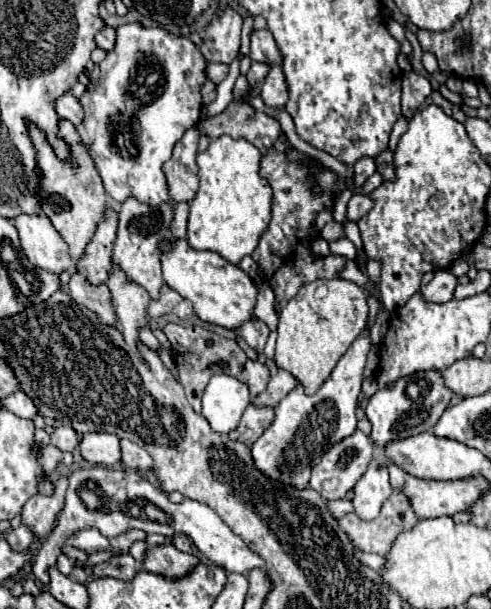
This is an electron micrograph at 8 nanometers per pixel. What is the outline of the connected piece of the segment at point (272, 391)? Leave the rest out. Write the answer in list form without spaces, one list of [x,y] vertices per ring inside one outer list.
[[[279,369],[271,381],[269,381],[269,387],[255,397],[255,405],[269,405],[269,407],[275,407],[291,389],[295,389],[299,385],[299,381],[285,369]]]

